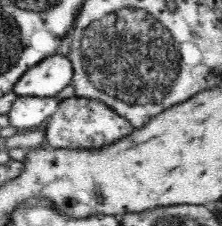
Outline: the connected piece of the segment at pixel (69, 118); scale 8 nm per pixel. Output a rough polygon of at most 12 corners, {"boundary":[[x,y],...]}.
{"boundary":[[98,99],[59,101],[46,144],[97,150],[132,125]]}

